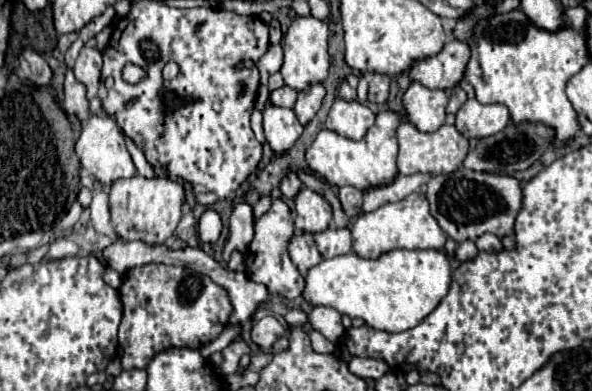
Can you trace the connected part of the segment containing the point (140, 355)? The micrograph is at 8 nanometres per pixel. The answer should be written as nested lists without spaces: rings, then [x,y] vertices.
[[[143,265],[123,275],[119,289],[123,319],[119,345],[123,347],[123,369],[145,369],[153,355],[169,347],[201,349],[215,341],[233,311],[229,295],[209,277],[177,265]]]

